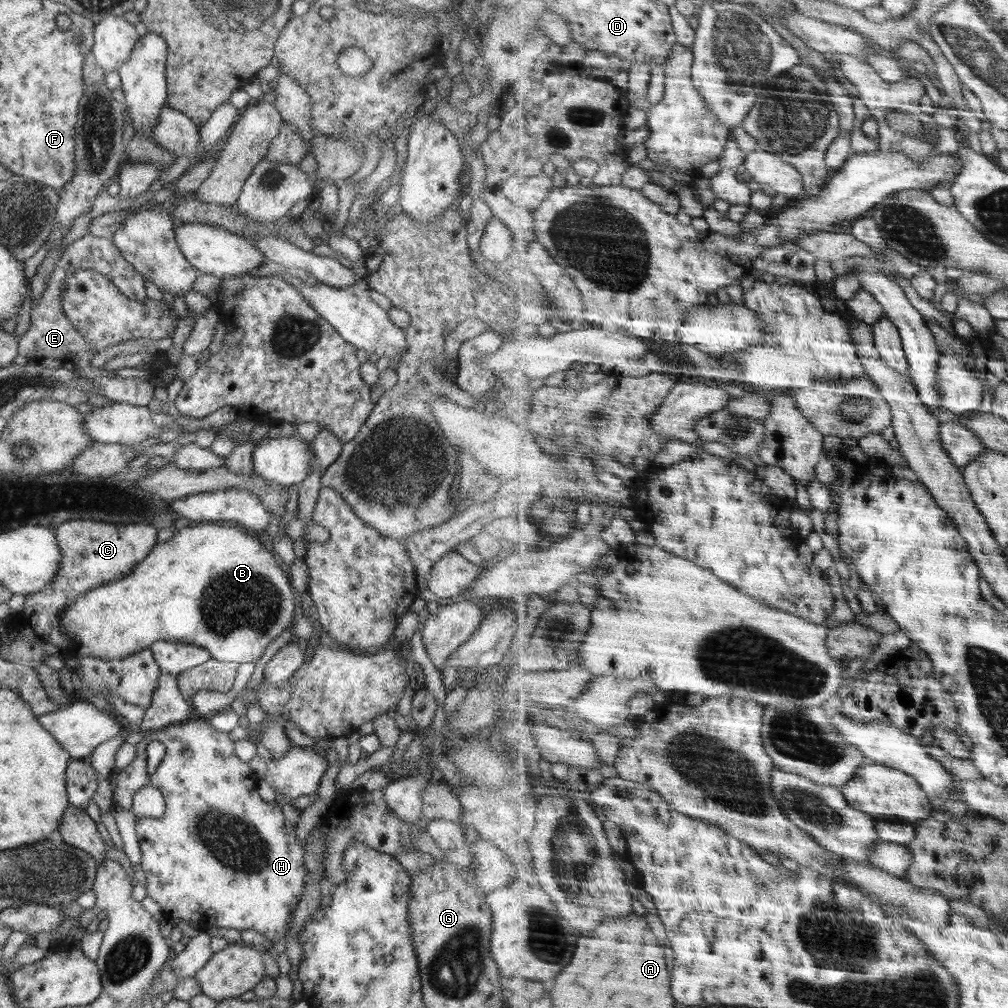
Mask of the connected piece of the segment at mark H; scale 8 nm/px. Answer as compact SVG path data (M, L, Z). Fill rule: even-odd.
M192 718L186 722L180 722L176 725L166 726L160 729L154 729L146 732L144 738L135 744L136 756L134 760L125 768L112 770L109 779L117 780L116 790L114 792L114 801L127 811L131 810L133 806L133 797L138 790L144 786L153 786L158 788L164 796L166 813L163 818L138 817L136 818L136 833L138 837L138 844L142 850L142 859L140 866L146 875L146 890L147 896L150 896L162 908L164 918L175 921L188 921L193 924L210 923L211 927L220 926L227 929L236 929L245 931L246 929L258 931L261 935L265 935L268 940L273 942L285 942L284 935L289 931L292 925L292 915L294 910L304 894L304 884L308 878L308 869L304 867L305 861L305 844L296 839L297 824L289 822L284 817L281 807L276 803L264 802L259 796L256 783L258 776L248 766L247 762L242 761L236 752L234 752L234 741L230 738L228 732L220 732L212 726L211 722L206 722L204 718ZM150 742L162 742L164 744L164 758L162 762L149 771L146 760L146 746Z

